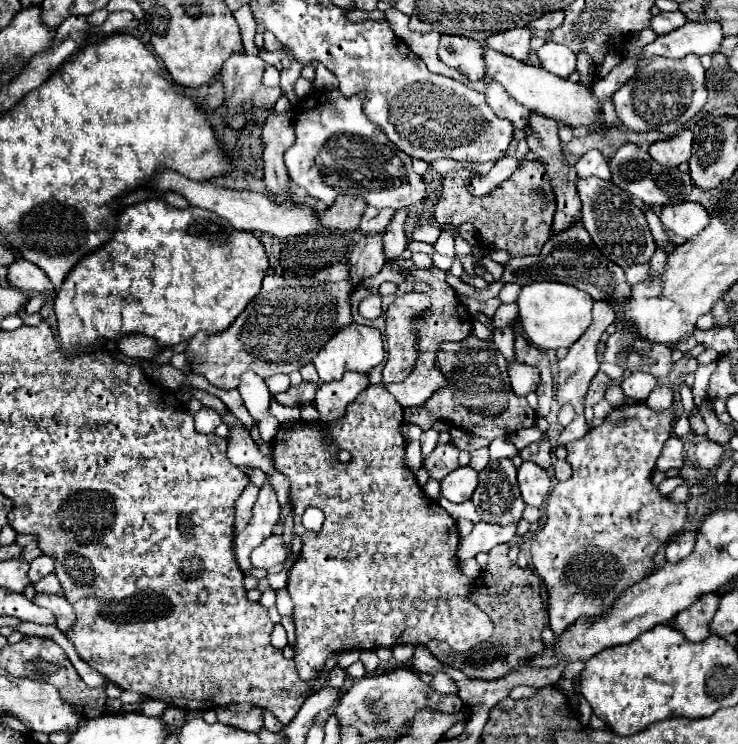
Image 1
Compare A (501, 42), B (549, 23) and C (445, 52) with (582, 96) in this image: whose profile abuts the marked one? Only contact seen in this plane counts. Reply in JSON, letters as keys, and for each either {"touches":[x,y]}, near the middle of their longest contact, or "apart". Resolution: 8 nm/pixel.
{"A":{"touches":[505,54]},"B":"apart","C":{"touches":[483,60]}}

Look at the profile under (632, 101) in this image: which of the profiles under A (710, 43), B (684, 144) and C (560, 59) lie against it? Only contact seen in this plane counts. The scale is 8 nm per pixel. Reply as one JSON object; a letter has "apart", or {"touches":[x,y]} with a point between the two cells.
{"A":{"touches":[671,58]},"B":{"touches":[678,132]},"C":"apart"}

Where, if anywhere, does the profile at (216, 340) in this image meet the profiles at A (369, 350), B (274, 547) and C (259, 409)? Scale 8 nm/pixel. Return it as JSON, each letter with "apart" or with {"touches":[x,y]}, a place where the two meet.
{"A":{"touches":[329,340]},"B":"apart","C":{"touches":[253,372]}}

